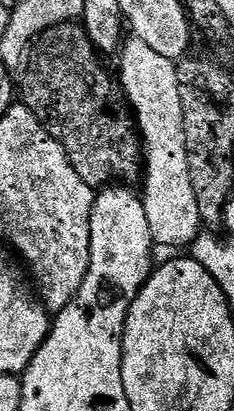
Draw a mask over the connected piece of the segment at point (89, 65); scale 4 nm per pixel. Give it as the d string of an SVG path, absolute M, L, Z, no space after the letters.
M76 21L59 23L35 40L23 68L24 76L18 79L19 102L32 110L50 137L60 142L78 177L94 189L117 181L132 185L142 175L136 120L117 76L113 72L111 75L103 62L84 26Z

